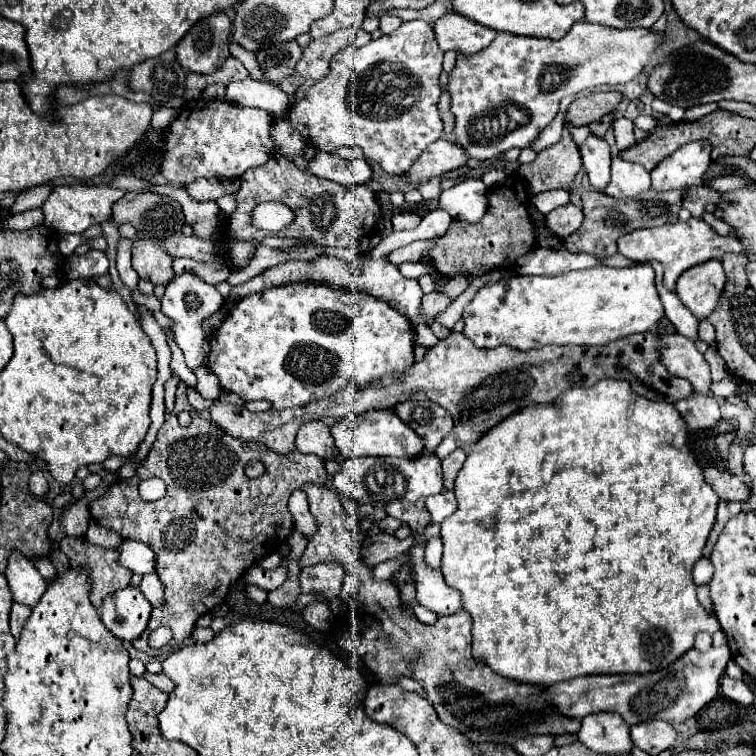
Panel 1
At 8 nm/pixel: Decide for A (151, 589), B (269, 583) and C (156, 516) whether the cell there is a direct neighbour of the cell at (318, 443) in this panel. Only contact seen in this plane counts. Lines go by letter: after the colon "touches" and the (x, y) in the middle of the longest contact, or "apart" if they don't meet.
A: apart
B: apart
C: touches (310, 454)

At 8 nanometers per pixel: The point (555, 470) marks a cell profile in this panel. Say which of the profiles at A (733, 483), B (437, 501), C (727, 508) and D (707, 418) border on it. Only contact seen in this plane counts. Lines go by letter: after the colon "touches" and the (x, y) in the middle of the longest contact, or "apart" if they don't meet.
A: touches (708, 484)
B: touches (455, 507)
C: touches (712, 527)
D: touches (681, 418)

